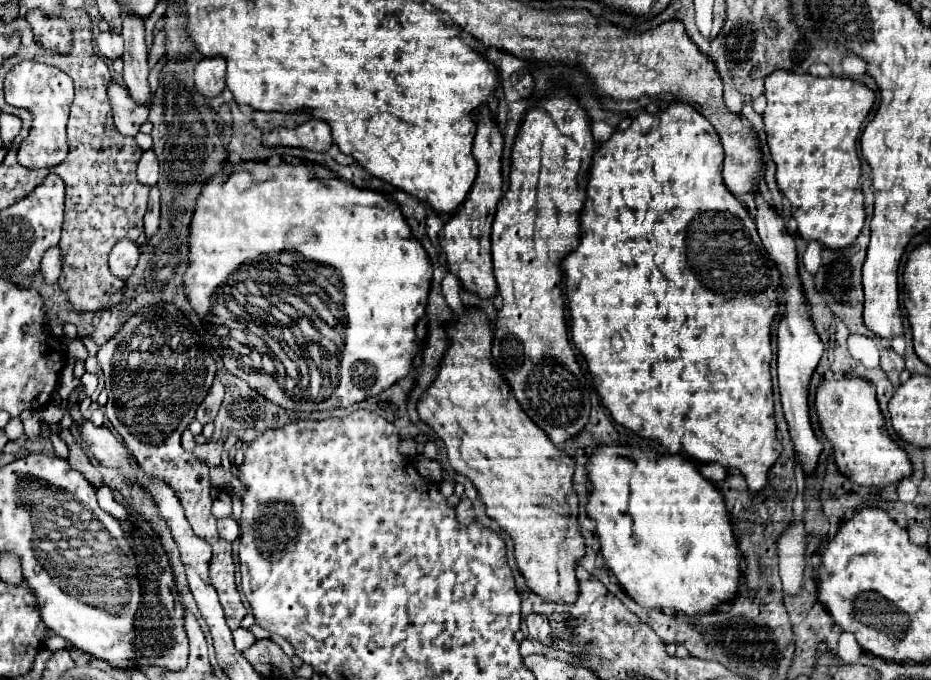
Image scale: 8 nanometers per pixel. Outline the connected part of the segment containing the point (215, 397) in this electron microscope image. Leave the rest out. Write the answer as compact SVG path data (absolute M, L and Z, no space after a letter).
M219 380L213 382L209 394L205 396L205 400L201 402L201 406L197 408L197 420L201 424L207 424L207 422L213 422L215 416L217 416L217 410L221 406L221 400L223 400L223 394L225 394L225 388Z

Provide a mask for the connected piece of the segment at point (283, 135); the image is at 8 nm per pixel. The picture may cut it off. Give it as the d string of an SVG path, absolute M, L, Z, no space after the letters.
M307 120L305 124L287 130L287 128L277 128L269 134L263 136L265 146L295 146L295 148L305 148L311 152L327 152L331 148L331 130L325 120Z

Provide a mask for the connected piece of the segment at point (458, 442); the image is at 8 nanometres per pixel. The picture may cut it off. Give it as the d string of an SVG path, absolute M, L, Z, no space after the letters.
M467 310L467 314L455 320L453 326L447 326L447 332L451 346L441 360L435 382L429 386L417 406L419 418L429 424L445 442L449 464L473 482L487 506L487 516L513 538L515 558L527 588L533 594L541 596L545 602L573 604L579 594L575 568L585 556L585 540L577 524L579 498L573 490L575 462L563 450L553 446L547 434L531 422L531 418L523 412L511 388L499 374L491 356L493 332L485 314L481 310Z

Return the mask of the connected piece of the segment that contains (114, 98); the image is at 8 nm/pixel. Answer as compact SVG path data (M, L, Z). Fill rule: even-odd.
M115 80L109 84L109 102L111 102L111 110L113 110L113 120L115 120L115 128L121 134L133 136L139 132L139 126L147 120L149 108L147 106L137 106L131 98L129 92L125 90L125 86L117 84Z

